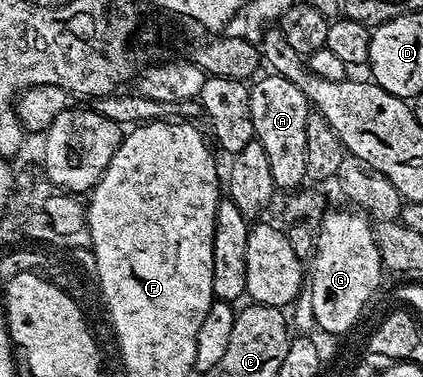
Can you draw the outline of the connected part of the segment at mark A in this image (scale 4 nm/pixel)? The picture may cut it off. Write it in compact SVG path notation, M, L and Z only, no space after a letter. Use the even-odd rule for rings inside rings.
M273 71L267 74L267 77L259 76L250 85L248 111L252 111L254 140L258 141L260 147L264 147L265 153L268 154L268 164L272 166L275 190L294 191L307 180L305 138L308 115L312 112L312 106L304 91L296 87L296 83L284 79Z

